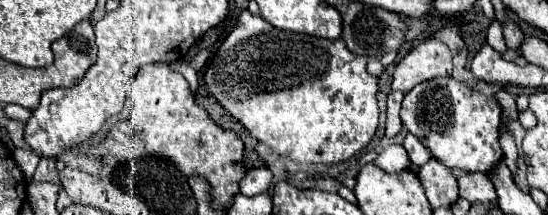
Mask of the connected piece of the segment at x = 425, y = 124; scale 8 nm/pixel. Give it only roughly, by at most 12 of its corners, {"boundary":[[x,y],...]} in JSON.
{"boundary":[[452,77],[404,95],[404,127],[446,167],[502,161],[502,107]]}

